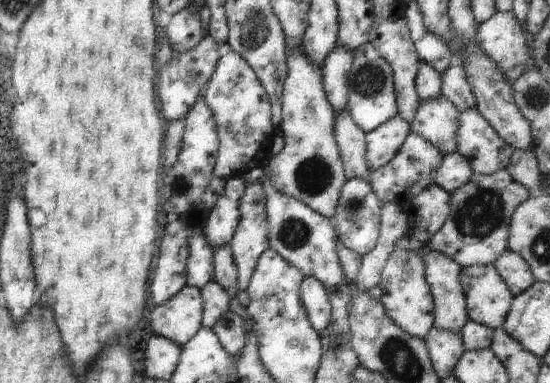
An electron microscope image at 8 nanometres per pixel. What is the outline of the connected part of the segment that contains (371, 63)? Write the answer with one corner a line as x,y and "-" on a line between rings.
370,43
362,44
353,52
348,77
348,110
354,122
365,133
376,130
398,114
391,66

